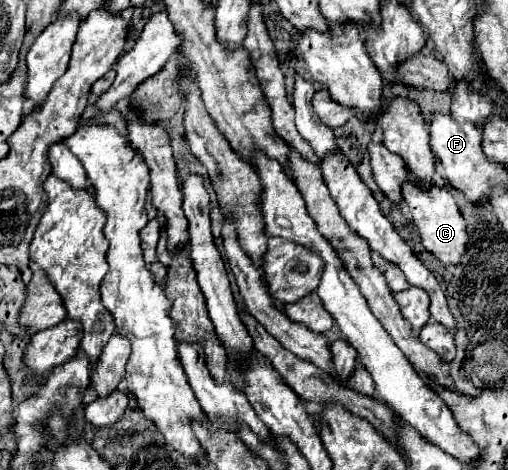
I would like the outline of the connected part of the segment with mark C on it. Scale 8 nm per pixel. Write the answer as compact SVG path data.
M406 182L402 192L404 192L404 200L410 208L414 228L418 230L426 252L434 254L444 264L460 264L464 258L464 252L468 248L468 230L466 230L466 222L458 210L454 198L450 196L450 192L436 184L430 190L424 190L412 182Z

